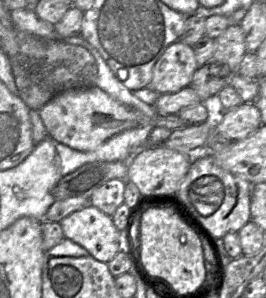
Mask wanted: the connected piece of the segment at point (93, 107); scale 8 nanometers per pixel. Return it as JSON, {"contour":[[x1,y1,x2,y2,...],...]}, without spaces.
{"contour":[[97,86,63,91,38,112,48,136,81,152,93,151,116,134,139,126,164,127,173,131,190,125,178,114,147,117,139,110,118,102]]}

